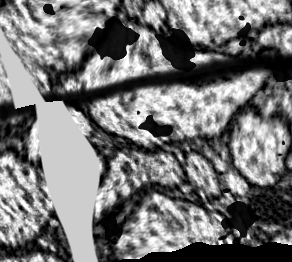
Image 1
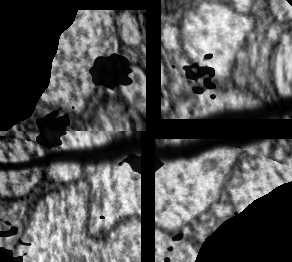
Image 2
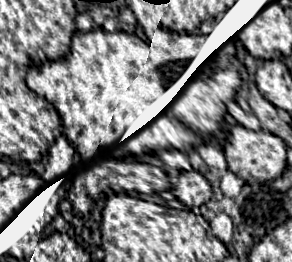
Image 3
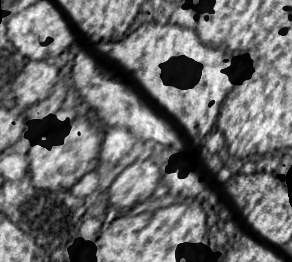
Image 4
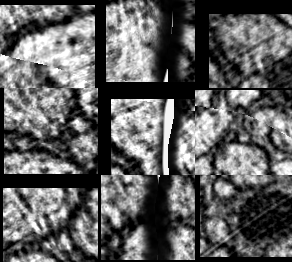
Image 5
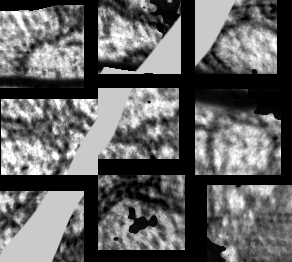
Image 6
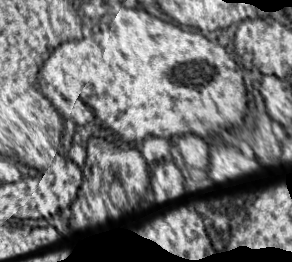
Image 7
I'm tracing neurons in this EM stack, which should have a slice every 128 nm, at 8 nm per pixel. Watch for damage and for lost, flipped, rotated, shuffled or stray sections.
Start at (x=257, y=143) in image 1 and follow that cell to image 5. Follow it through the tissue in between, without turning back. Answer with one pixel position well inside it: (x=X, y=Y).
(x=244, y=170)

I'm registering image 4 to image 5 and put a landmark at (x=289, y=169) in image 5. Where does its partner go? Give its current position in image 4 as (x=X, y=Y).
(x=13, y=163)

